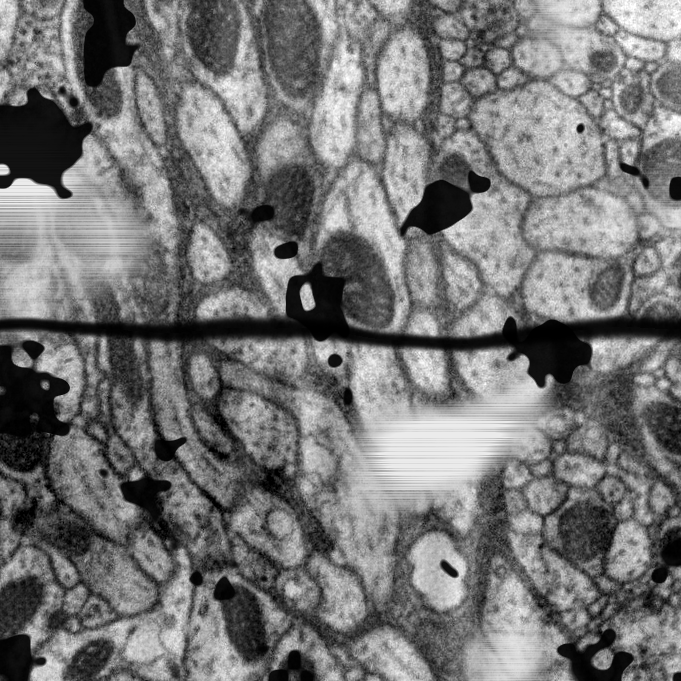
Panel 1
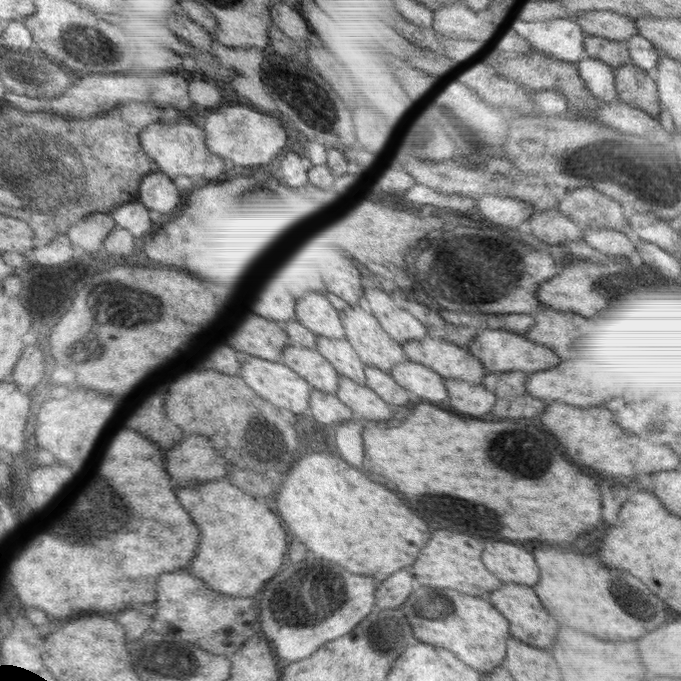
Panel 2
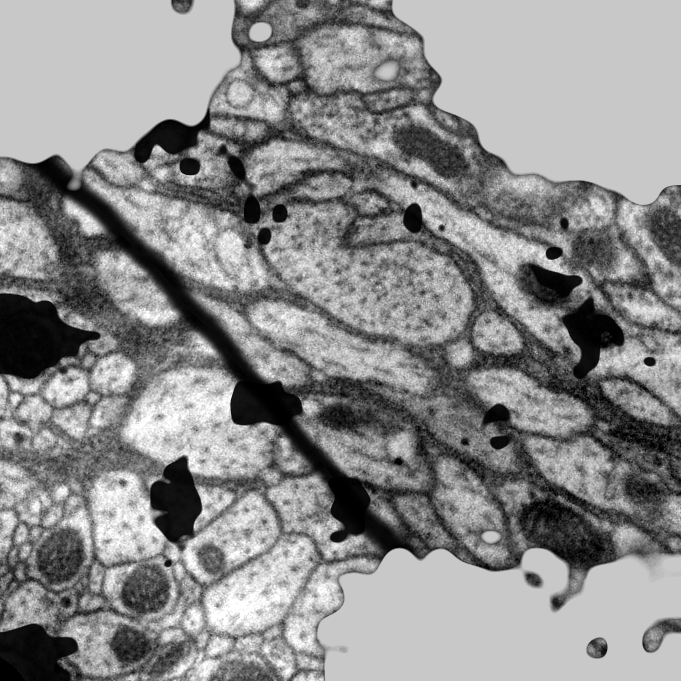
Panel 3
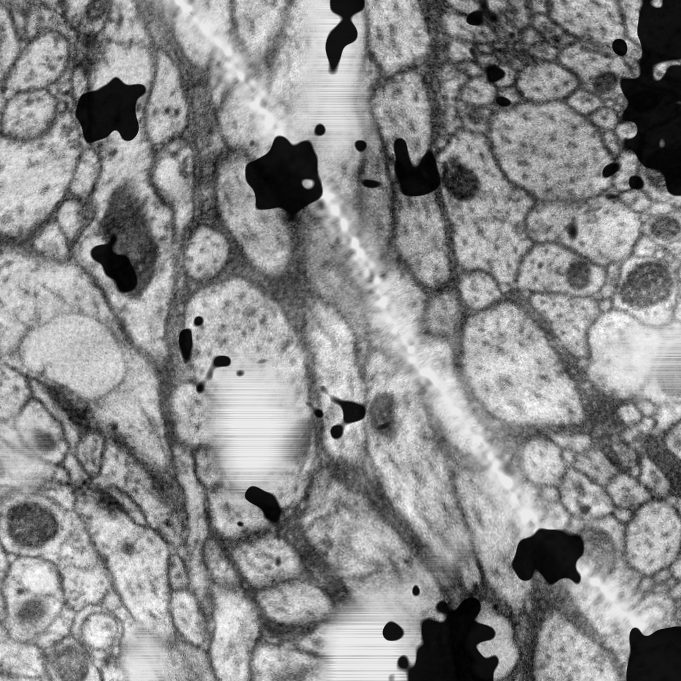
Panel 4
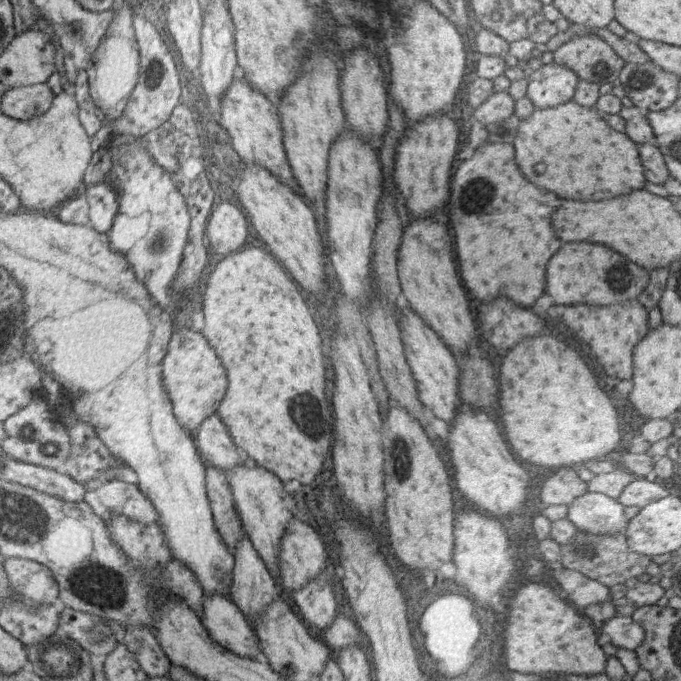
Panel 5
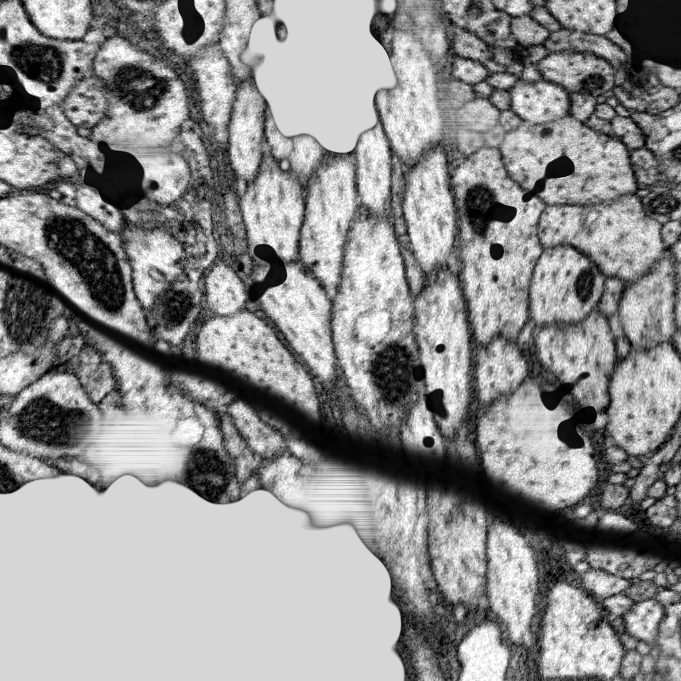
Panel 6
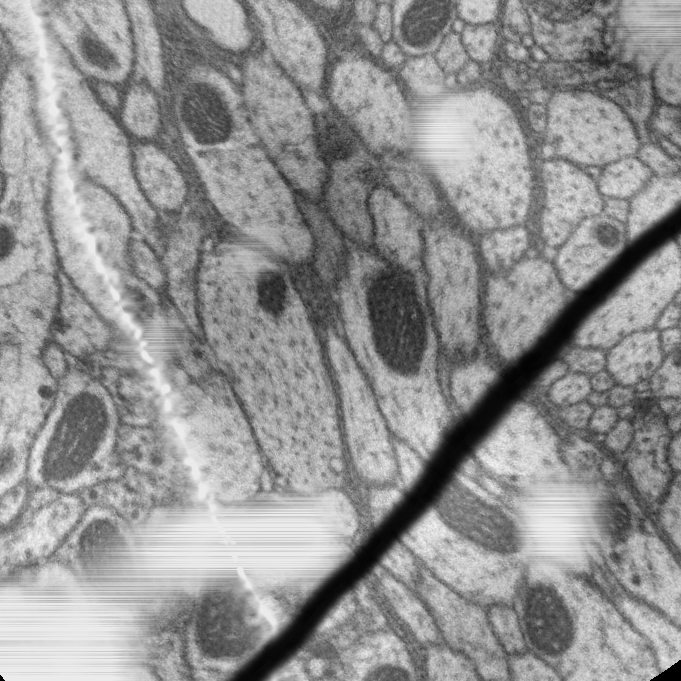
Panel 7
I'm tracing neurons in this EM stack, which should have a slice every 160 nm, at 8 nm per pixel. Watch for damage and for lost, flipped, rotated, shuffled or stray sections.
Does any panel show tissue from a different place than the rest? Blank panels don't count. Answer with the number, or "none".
2

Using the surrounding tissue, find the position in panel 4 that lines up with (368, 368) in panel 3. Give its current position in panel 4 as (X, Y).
(322, 305)

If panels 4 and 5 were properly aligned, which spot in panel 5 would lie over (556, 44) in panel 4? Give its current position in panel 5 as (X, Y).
(554, 35)

